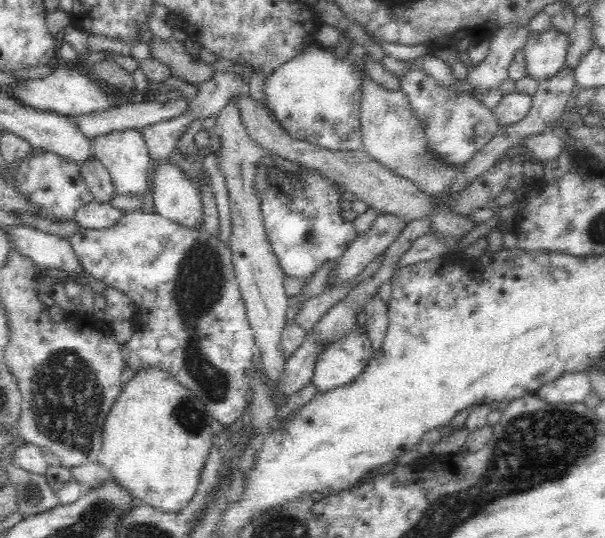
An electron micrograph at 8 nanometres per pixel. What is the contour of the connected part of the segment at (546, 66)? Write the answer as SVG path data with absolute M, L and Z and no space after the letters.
M551 27L543 33L532 33L522 47L528 76L541 81L558 75L564 68L567 48L566 32Z

